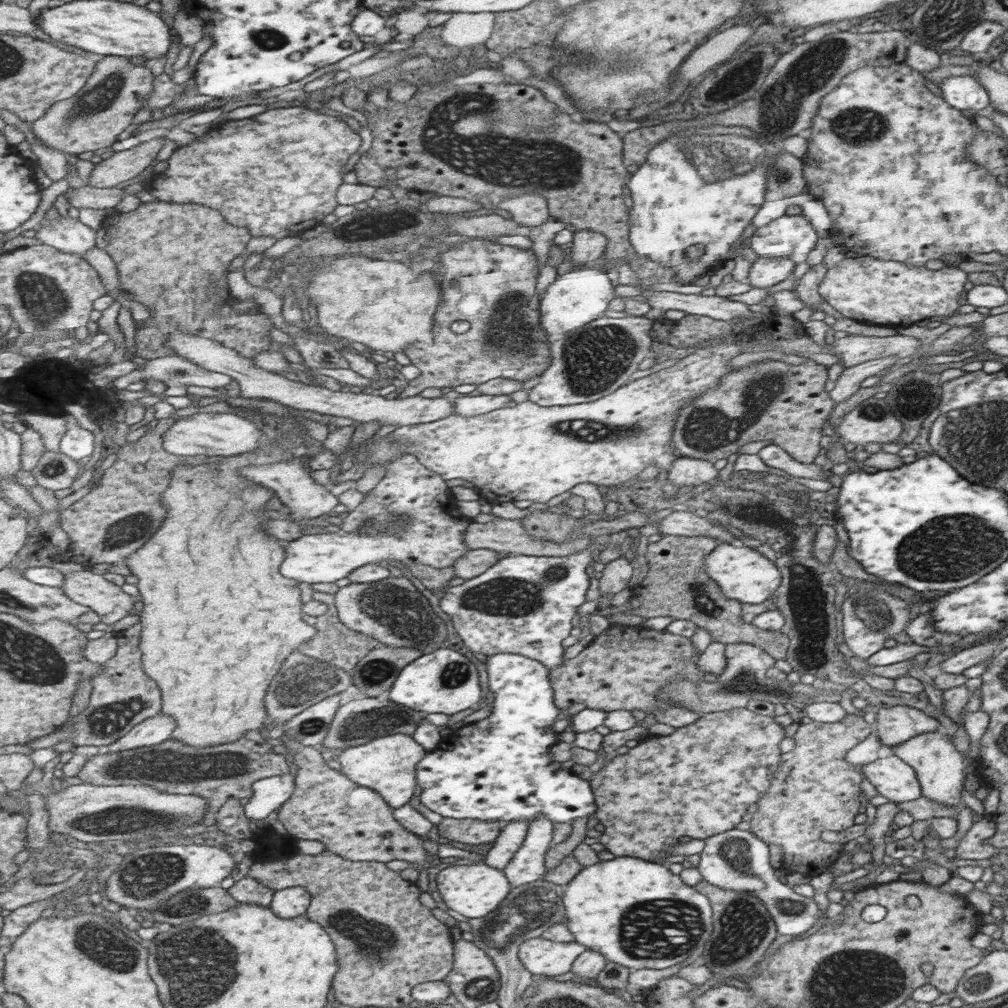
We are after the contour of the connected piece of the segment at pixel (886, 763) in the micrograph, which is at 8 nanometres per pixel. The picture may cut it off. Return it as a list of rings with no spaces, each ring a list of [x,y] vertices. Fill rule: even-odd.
[[[895,755],[873,760],[861,766],[861,770],[865,773],[865,778],[874,786],[875,794],[884,796],[889,801],[907,802],[922,796],[915,771]]]

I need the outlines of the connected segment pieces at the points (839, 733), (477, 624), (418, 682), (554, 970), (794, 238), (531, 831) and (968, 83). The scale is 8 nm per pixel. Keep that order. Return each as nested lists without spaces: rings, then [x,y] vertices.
[[[859,712],[846,714],[841,720],[834,723],[815,721],[807,724],[799,723],[797,730],[791,737],[794,748],[780,756],[781,764],[777,767],[771,786],[762,796],[761,801],[755,804],[757,810],[747,819],[749,831],[757,838],[764,840],[767,844],[776,844],[781,847],[783,867],[793,870],[793,866],[795,866],[795,872],[797,872],[797,866],[801,866],[803,859],[807,858],[807,850],[813,850],[813,846],[815,846],[813,842],[821,840],[819,836],[821,836],[823,830],[832,830],[837,835],[839,830],[845,830],[845,828],[853,826],[853,824],[829,826],[833,822],[849,822],[855,814],[859,814],[861,774],[855,772],[853,770],[855,766],[847,764],[843,760],[843,756],[857,742],[865,740],[874,728],[875,723],[865,724]]]
[[[602,540],[589,543],[587,549],[575,554],[552,556],[509,555],[499,559],[485,572],[475,578],[465,580],[461,585],[447,588],[447,593],[440,599],[440,608],[451,616],[459,632],[455,638],[461,638],[471,652],[483,652],[486,656],[499,653],[518,654],[532,658],[546,669],[553,670],[563,663],[563,638],[569,636],[571,618],[583,602],[585,590],[590,586],[585,574],[589,559],[602,548]]]
[[[443,648],[429,656],[421,656],[403,668],[388,694],[395,704],[429,714],[441,712],[451,715],[475,706],[481,698],[481,686],[477,682],[477,670],[469,662],[469,658],[459,654],[457,650]]]
[[[542,936],[518,946],[518,960],[533,976],[557,976],[570,971],[571,963],[586,949],[577,942],[556,942]]]
[[[784,214],[765,226],[756,228],[750,247],[758,257],[789,257],[794,263],[804,262],[818,236],[803,215]]]
[[[545,815],[528,822],[520,849],[501,870],[513,888],[528,885],[545,874],[544,856],[551,846],[552,828],[552,822]]]
[[[950,76],[936,85],[943,100],[957,110],[977,111],[989,107],[986,90],[972,76]]]

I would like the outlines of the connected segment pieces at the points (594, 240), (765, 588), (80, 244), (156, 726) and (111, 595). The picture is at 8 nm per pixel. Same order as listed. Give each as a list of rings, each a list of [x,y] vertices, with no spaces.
[[[576,229],[569,243],[568,259],[576,264],[599,262],[607,240],[600,232],[591,229]]]
[[[718,542],[717,547],[704,556],[704,571],[711,580],[716,581],[726,597],[735,599],[743,604],[759,604],[780,586],[780,570],[775,568],[775,563],[765,556],[746,548],[743,545],[729,545],[728,542]]]
[[[61,216],[47,221],[43,217],[39,225],[41,229],[36,232],[35,237],[47,246],[81,257],[95,248],[97,231],[78,219]]]
[[[160,713],[144,720],[143,723],[137,724],[131,732],[128,732],[126,736],[122,736],[121,740],[107,745],[107,748],[103,751],[121,753],[126,750],[155,746],[169,740],[173,736],[175,728],[177,728],[177,720]]]
[[[81,570],[67,573],[65,576],[65,584],[61,586],[65,594],[71,597],[76,603],[88,606],[95,611],[101,617],[103,623],[112,625],[115,622],[119,622],[119,620],[123,620],[123,618],[127,618],[129,614],[132,614],[132,610],[135,608],[135,601],[138,598],[129,596],[127,592],[123,592],[121,586],[105,580],[101,574]]]

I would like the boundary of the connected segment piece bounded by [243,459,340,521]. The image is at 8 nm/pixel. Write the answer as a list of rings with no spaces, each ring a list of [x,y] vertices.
[[[300,459],[279,462],[279,464],[269,464],[269,466],[255,466],[255,468],[247,466],[247,468],[243,468],[243,472],[245,472],[247,478],[251,478],[251,480],[255,480],[259,484],[265,484],[265,486],[273,488],[275,492],[279,492],[279,498],[291,510],[289,514],[295,521],[311,520],[311,518],[325,516],[325,514],[333,512],[340,505],[339,498],[329,491],[330,486],[317,484],[307,472],[307,468],[301,464]]]

